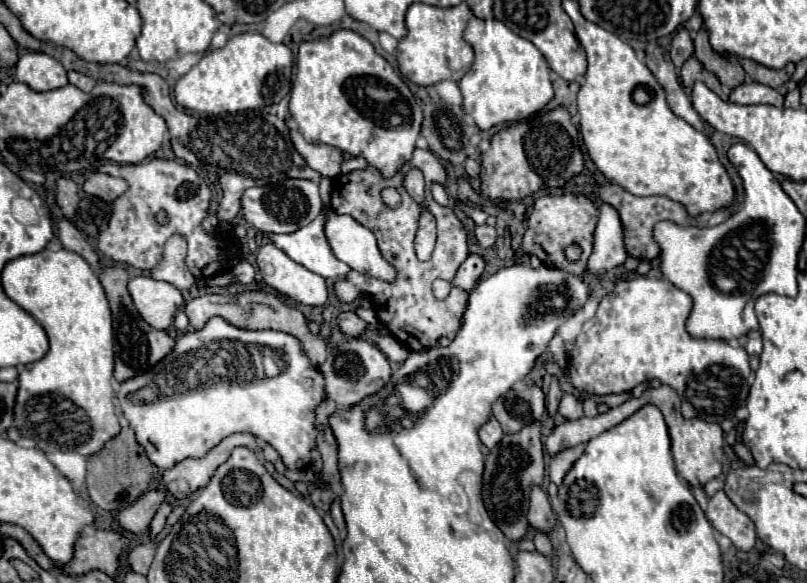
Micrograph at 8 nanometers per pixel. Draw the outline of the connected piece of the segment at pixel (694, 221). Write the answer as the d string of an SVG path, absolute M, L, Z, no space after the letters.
M599 184L595 186L595 194L601 202L613 206L619 216L621 216L621 222L623 222L623 234L625 234L625 248L627 248L627 254L633 256L633 258L639 258L639 260L655 260L659 256L659 248L657 244L653 242L653 224L659 222L659 220L669 220L669 222L675 222L679 226L697 226L697 228L709 228L709 226L717 226L721 222L725 222L729 216L731 216L731 210L733 208L723 208L723 210L717 210L713 214L701 214L701 216L689 216L685 212L685 208L679 204L679 202L673 202L669 198L663 198L663 196L649 196L649 198L639 198L639 196L633 196L629 192L625 192L621 186L617 184Z

